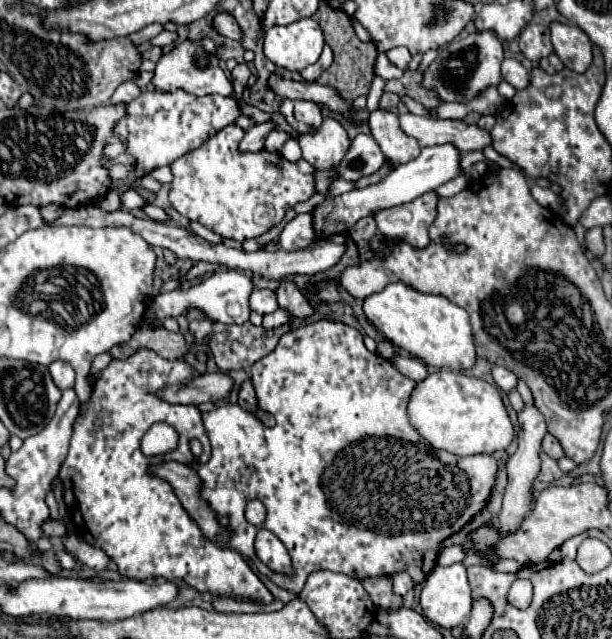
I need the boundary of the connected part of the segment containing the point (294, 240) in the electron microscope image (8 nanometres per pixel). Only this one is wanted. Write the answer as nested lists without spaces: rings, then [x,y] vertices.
[[[310,213],[296,215],[290,223],[286,223],[278,243],[284,251],[296,251],[300,247],[308,247],[314,241],[314,229],[310,223]]]

